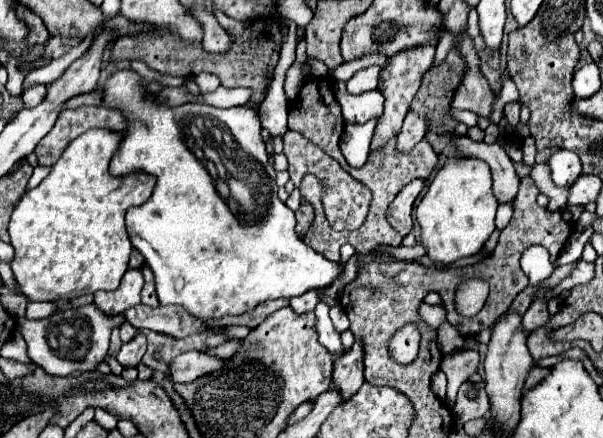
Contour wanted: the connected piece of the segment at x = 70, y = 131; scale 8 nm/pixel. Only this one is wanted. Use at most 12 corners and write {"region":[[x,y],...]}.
{"region":[[80,106],[60,112],[36,146],[52,166],[90,128],[126,128],[118,108]]}

